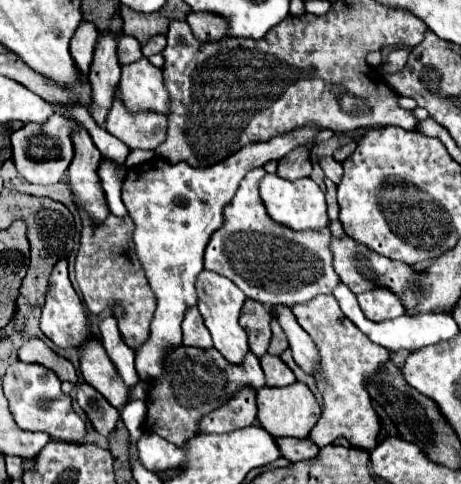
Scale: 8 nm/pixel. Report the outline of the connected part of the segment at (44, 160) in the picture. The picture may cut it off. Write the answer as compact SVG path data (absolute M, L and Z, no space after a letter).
M53 114L43 126L41 124L25 124L23 128L15 130L11 136L11 160L19 174L31 184L55 184L67 172L71 158L73 158L73 144L71 144L71 130L73 122L65 120L59 114Z

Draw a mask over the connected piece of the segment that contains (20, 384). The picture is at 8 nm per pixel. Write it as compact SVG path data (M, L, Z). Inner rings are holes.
M13 362L3 376L3 392L9 400L13 420L21 430L45 432L53 440L65 442L81 442L85 438L85 422L73 412L71 398L61 392L61 382L45 366Z

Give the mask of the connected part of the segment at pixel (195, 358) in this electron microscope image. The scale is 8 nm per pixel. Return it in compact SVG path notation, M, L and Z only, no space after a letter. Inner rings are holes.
M189 308L185 314L183 344L185 346L175 348L165 360L165 370L161 380L149 382L147 400L145 400L147 416L143 424L145 432L155 432L179 448L185 448L185 444L193 436L201 434L199 420L207 412L235 398L243 388L259 390L261 386L265 386L265 376L259 366L259 360L251 352L245 356L245 362L241 366L233 366L215 348L211 348L211 336L197 308ZM187 346L193 346L193 348L187 348Z

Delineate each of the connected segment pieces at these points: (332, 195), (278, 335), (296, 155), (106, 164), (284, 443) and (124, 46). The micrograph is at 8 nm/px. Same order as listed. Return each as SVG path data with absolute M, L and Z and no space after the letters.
M328 178L324 179L324 183L326 186L326 203L327 203L327 216L329 216L329 220L333 222L335 218L337 218L337 214L339 214L339 205L337 202L337 185L333 184L331 180Z
M275 318L271 320L271 328L273 328L273 338L271 338L271 344L269 344L269 354L279 356L289 346L287 344L287 336L285 336L283 328L279 326L279 322Z
M299 146L279 160L277 176L285 180L297 180L311 174L310 147Z
M103 158L97 174L99 174L99 182L101 182L101 188L105 192L105 200L109 204L109 210L115 216L125 216L127 208L121 202L121 182L123 180L119 176L119 164L115 160Z
M277 438L277 448L281 448L281 458L289 462L297 460L309 460L315 458L319 448L309 438Z
M119 36L119 44L117 44L117 58L119 64L129 64L139 60L141 54L141 44L133 38L133 36Z

